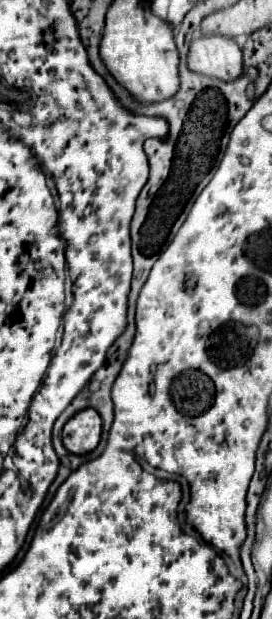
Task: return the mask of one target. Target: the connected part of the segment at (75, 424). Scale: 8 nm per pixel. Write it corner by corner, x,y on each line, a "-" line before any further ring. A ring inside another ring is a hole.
93,408
77,412
63,426
63,446
71,454
87,454
97,448
101,438
101,416

